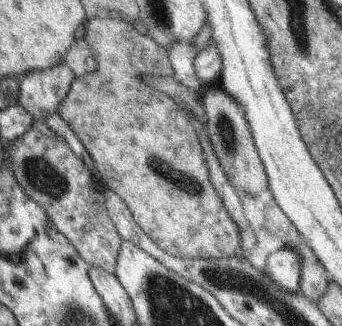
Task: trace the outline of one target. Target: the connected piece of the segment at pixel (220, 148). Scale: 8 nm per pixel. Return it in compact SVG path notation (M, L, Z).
M211 86L205 92L203 108L205 109L213 149L222 168L226 171L230 184L251 197L261 194L263 190L270 190L266 166L255 144L250 122L243 106L223 86Z

